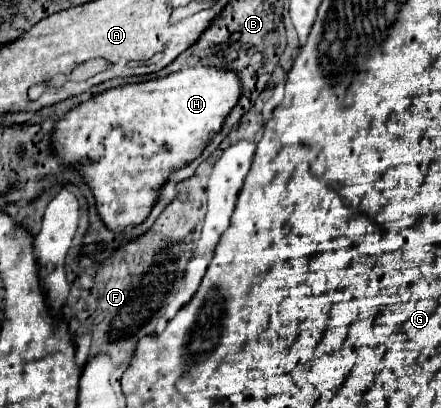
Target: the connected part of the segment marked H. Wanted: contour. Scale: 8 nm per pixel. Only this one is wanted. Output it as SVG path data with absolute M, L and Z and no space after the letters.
M188 67L168 77L108 89L72 107L54 125L50 145L58 159L66 167L76 169L84 183L92 189L96 209L104 225L114 233L122 233L124 229L146 221L154 203L158 201L158 191L166 185L168 177L200 157L212 137L220 133L240 95L242 83L236 71L228 71L224 67Z

